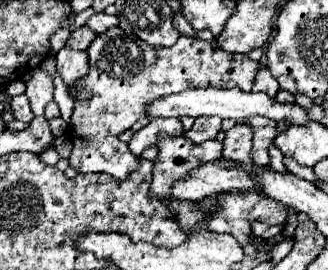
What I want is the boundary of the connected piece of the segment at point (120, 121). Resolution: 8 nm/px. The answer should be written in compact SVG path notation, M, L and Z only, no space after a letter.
M108 29L102 35L96 35L96 39L88 47L88 59L90 59L90 71L86 77L76 81L76 91L88 91L92 97L88 101L76 101L74 99L74 113L72 113L72 167L76 167L80 173L108 173L120 181L128 179L128 175L140 165L140 157L134 155L128 147L128 143L120 141L118 135L128 131L140 117L146 115L146 109L156 101L164 99L172 93L180 93L186 89L232 89L238 87L242 91L252 89L252 81L258 69L258 61L252 61L248 55L234 55L222 51L216 41L202 41L196 37L180 37L172 47L152 47L140 37L132 37L132 33L124 33L124 29Z

